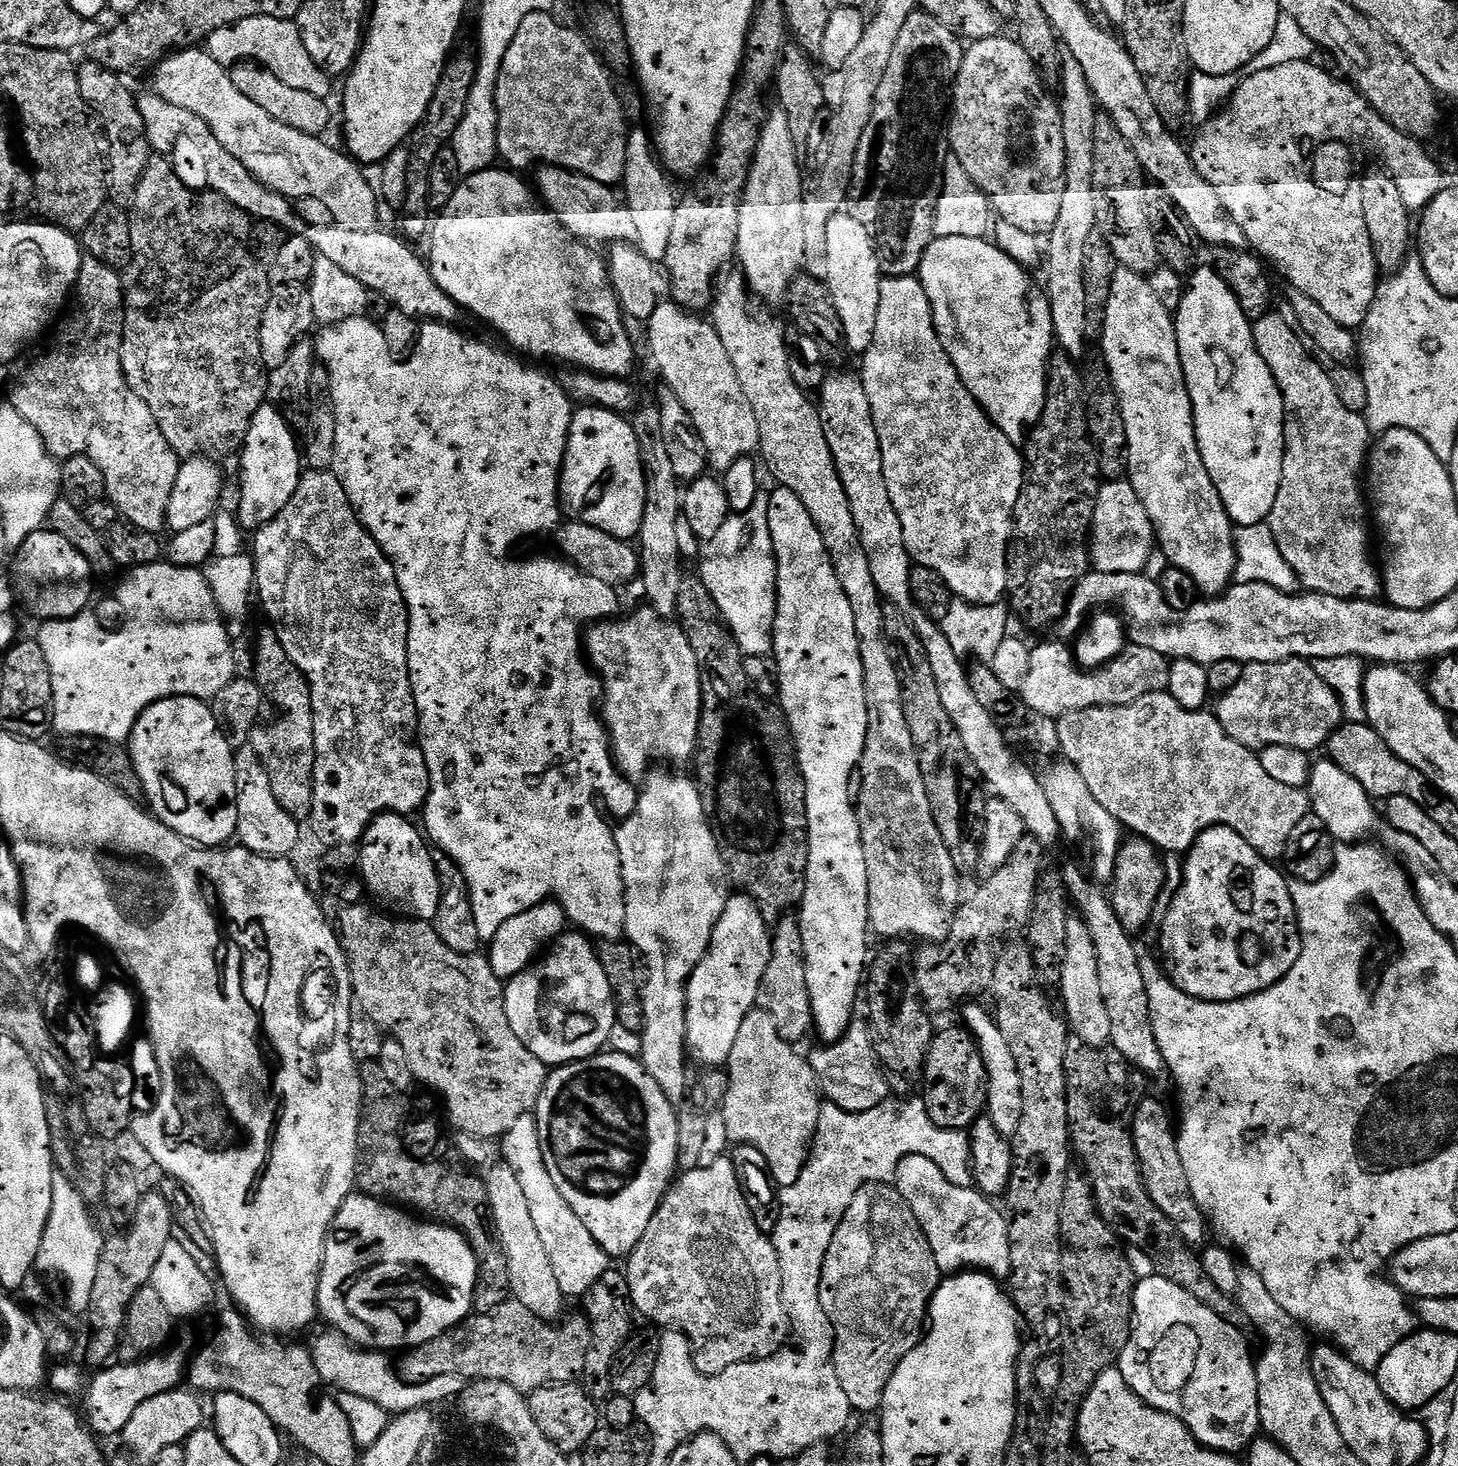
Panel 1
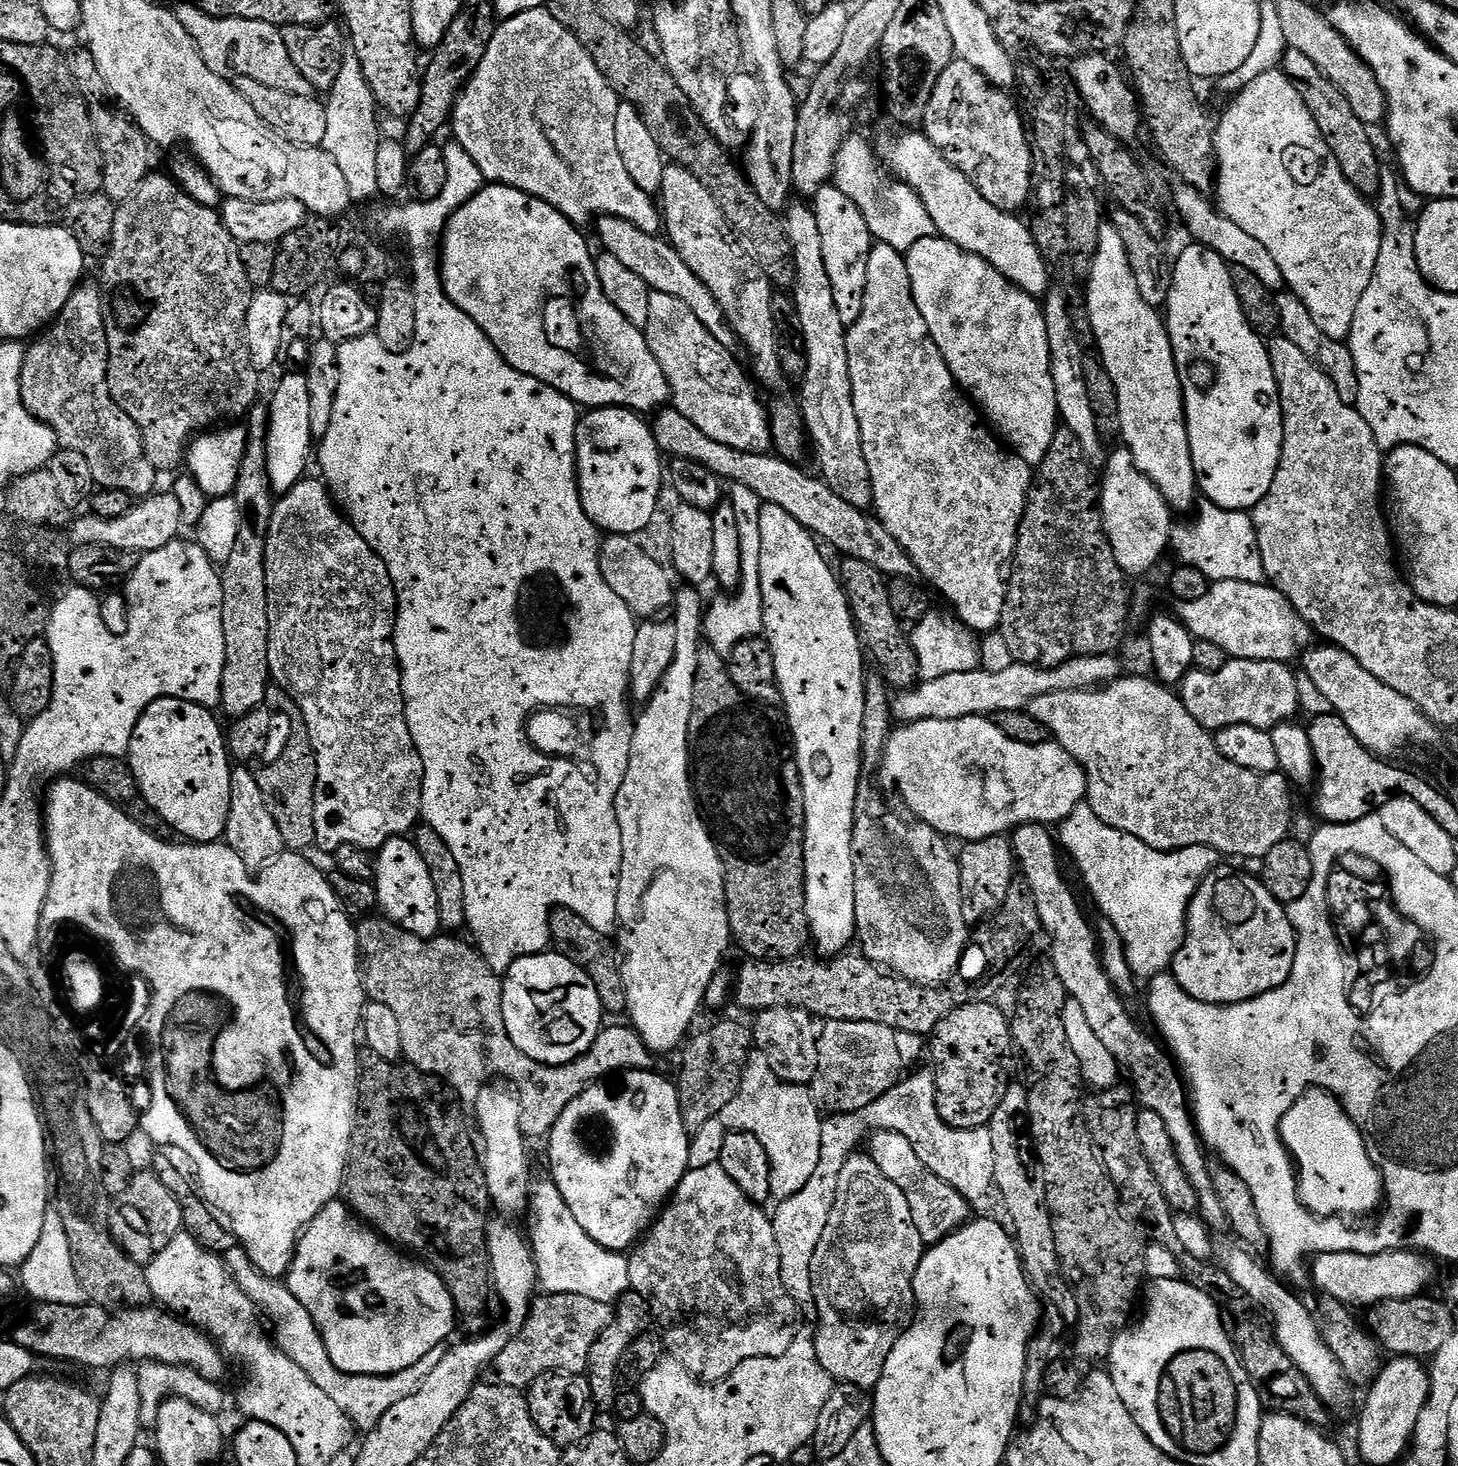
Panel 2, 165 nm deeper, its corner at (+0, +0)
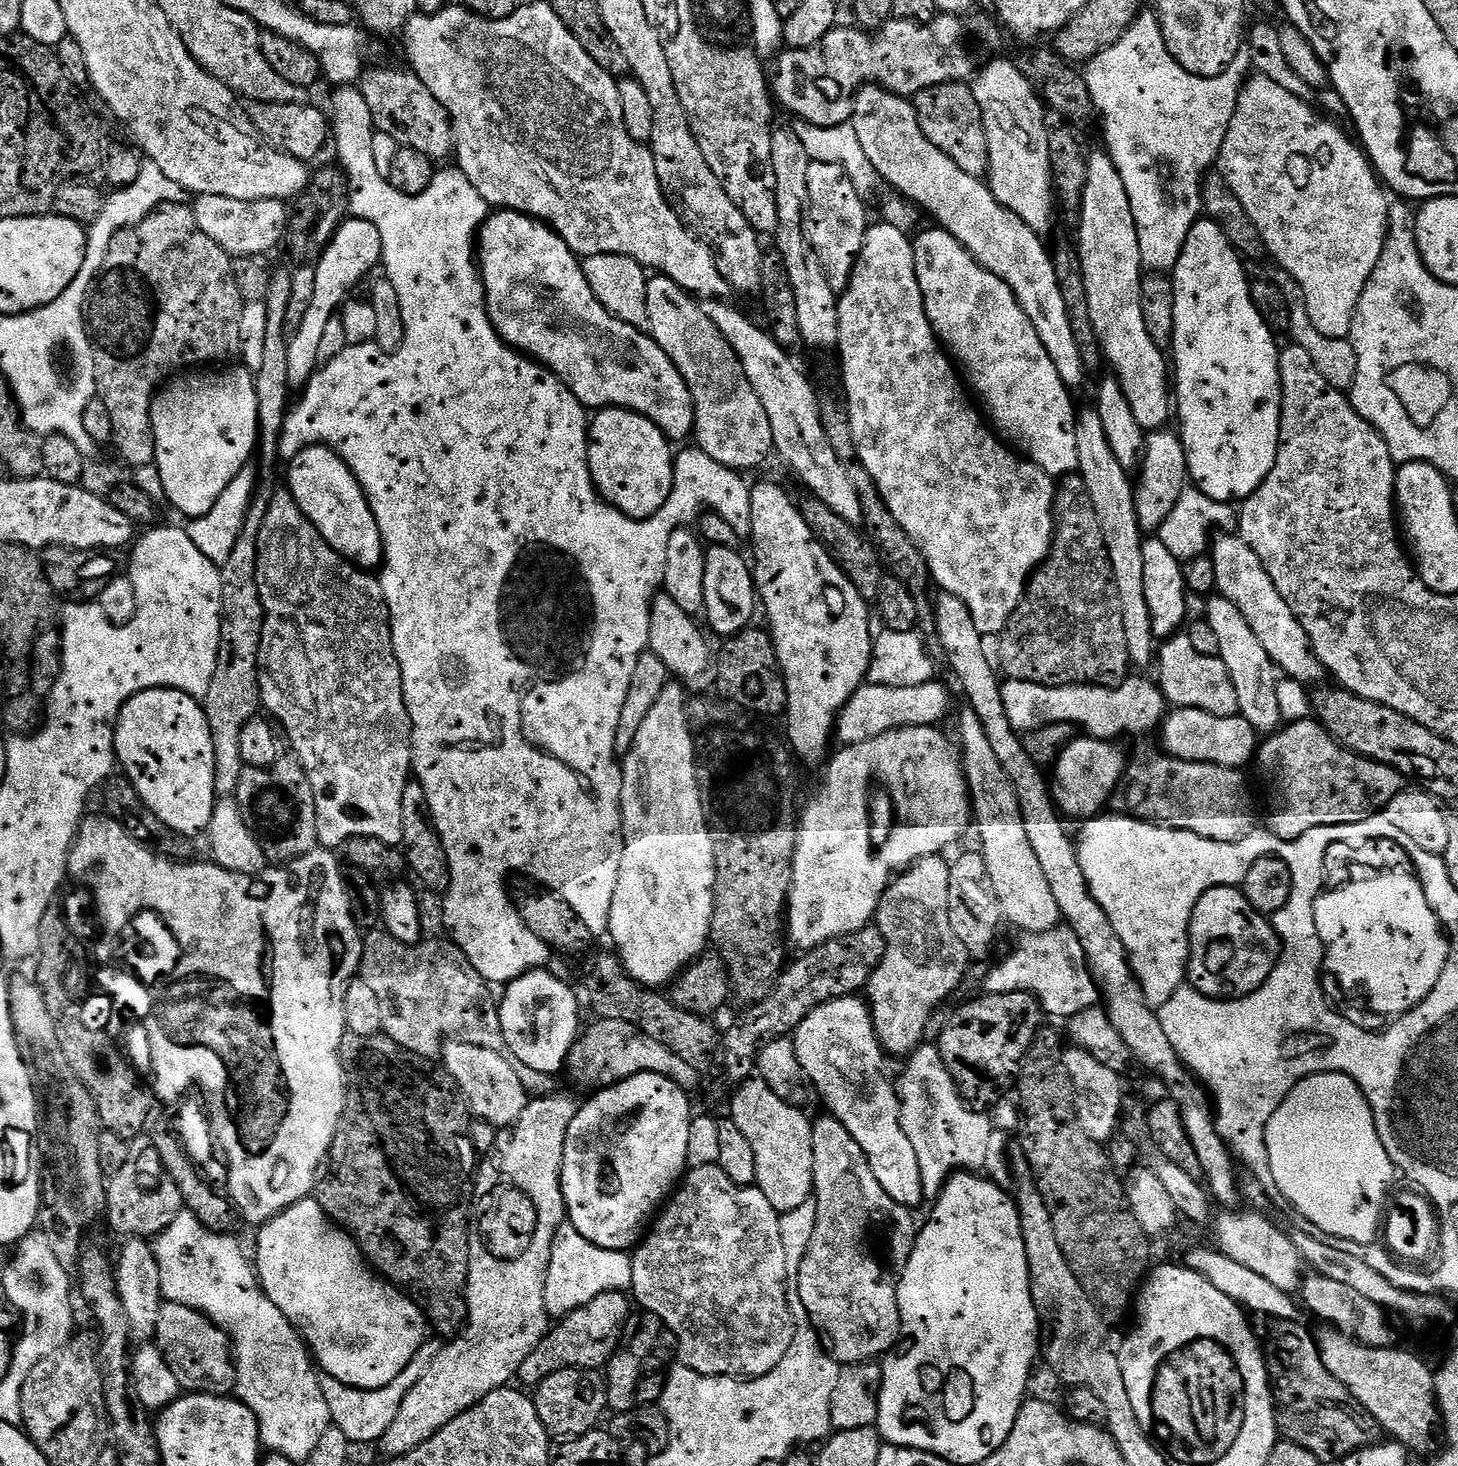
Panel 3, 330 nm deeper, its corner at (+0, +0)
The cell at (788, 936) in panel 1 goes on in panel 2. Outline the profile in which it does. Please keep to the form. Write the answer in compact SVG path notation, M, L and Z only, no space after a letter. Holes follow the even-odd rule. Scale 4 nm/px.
M771 1008L755 1017L756 1025L751 1025L751 1033L755 1051L772 1065L774 1074L787 1084L808 1086L814 1078L815 1067L818 1066L818 1044L821 1029L815 1016L811 1016L805 1008Z

